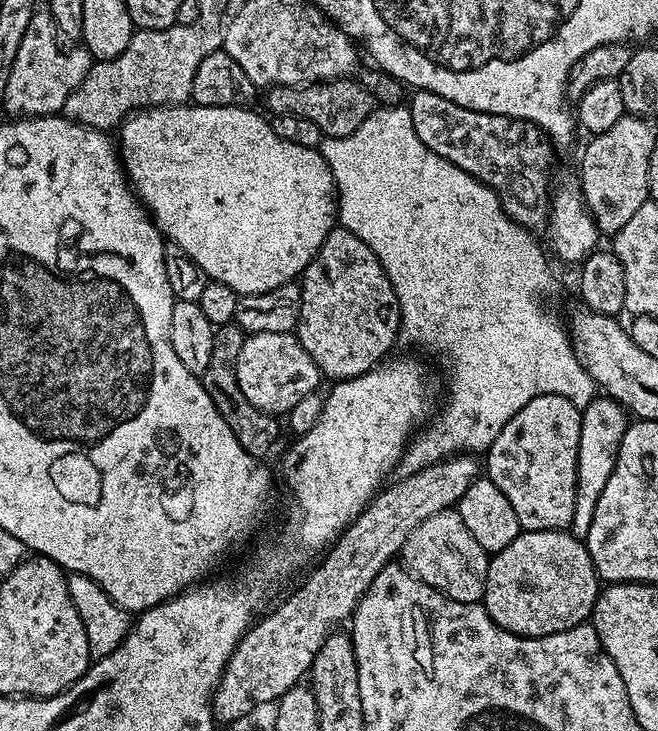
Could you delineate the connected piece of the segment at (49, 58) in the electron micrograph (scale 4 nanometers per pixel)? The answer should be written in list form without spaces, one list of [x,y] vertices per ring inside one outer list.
[[[37,10],[26,26],[26,35],[18,46],[18,58],[10,70],[10,82],[6,82],[6,98],[2,108],[13,117],[54,116],[63,113],[66,98],[86,78],[94,61],[83,43],[66,38],[58,30],[58,22],[47,10]]]

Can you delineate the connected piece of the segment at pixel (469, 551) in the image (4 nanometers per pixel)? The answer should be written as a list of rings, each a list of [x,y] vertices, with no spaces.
[[[455,507],[423,520],[414,530],[414,534],[406,538],[399,559],[413,576],[452,600],[463,604],[479,604],[484,599],[490,554],[482,550],[474,534],[466,530],[466,522],[462,522]]]

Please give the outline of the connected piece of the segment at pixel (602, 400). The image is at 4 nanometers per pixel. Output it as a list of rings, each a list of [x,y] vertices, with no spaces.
[[[603,394],[597,395],[596,399],[590,401],[581,411],[574,518],[570,525],[570,531],[574,536],[587,537],[590,522],[594,522],[594,506],[598,506],[598,497],[602,495],[602,490],[606,487],[606,482],[614,470],[622,434],[628,428],[629,423],[625,408],[617,400]]]

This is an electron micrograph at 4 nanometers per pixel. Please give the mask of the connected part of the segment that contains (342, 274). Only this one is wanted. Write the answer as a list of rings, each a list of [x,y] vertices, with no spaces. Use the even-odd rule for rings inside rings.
[[[333,228],[326,242],[322,242],[318,254],[302,273],[300,293],[302,310],[294,334],[300,339],[306,354],[314,358],[321,377],[328,379],[329,376],[329,381],[349,380],[371,372],[389,355],[387,352],[391,350],[392,343],[400,336],[398,298],[390,278],[386,278],[386,270],[382,270],[382,262],[378,262],[374,250],[370,250],[362,238],[350,234],[345,228]]]

